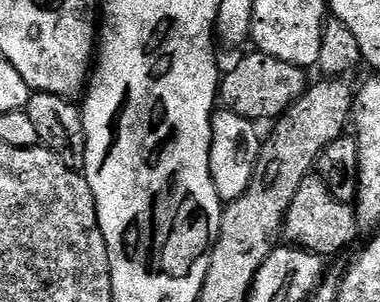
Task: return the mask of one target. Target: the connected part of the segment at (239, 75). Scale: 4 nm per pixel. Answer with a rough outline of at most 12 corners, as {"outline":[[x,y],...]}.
{"outline":[[260,52],[224,71],[219,102],[276,120],[305,95],[306,71]]}

